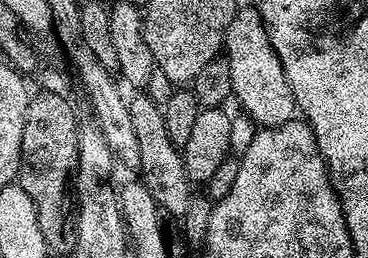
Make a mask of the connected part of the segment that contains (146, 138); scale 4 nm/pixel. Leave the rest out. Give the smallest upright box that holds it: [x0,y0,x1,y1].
[125,95,193,219]

